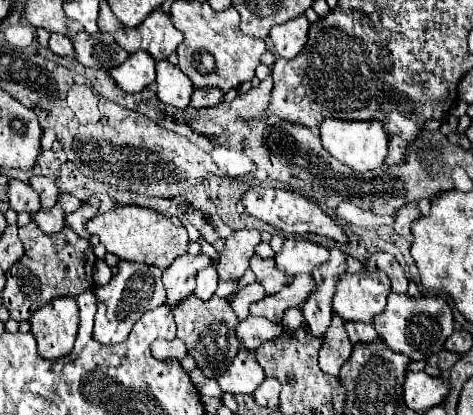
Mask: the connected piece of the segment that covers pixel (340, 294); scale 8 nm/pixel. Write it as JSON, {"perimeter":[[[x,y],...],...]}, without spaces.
{"perimeter":[[[358,272],[344,274],[336,286],[332,308],[342,320],[372,322],[386,306],[386,298],[392,292],[388,276],[384,272]]]}

